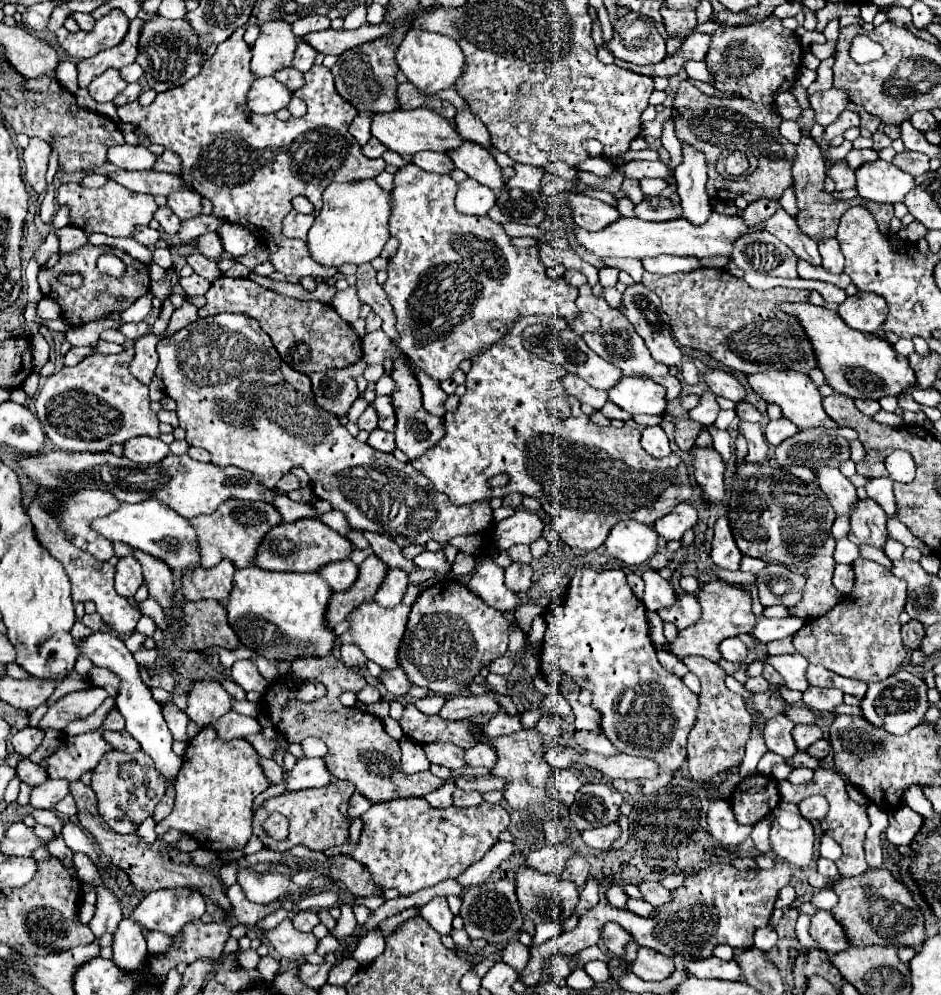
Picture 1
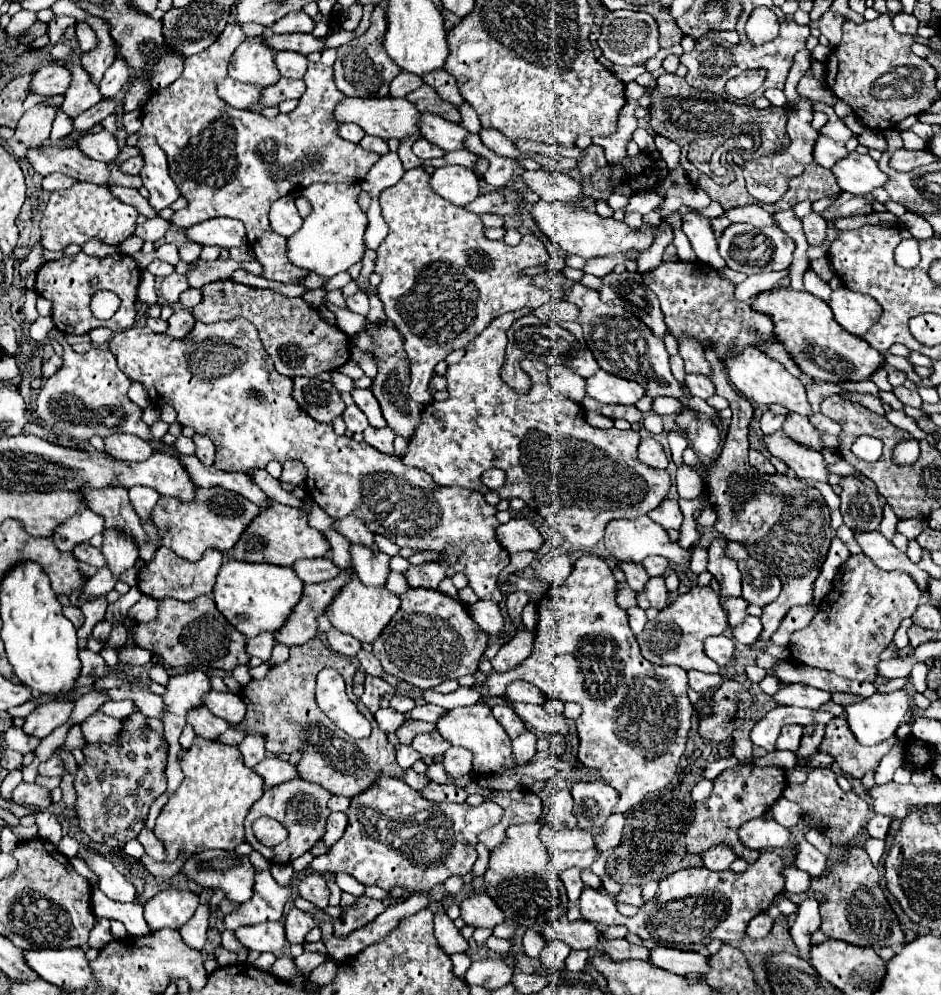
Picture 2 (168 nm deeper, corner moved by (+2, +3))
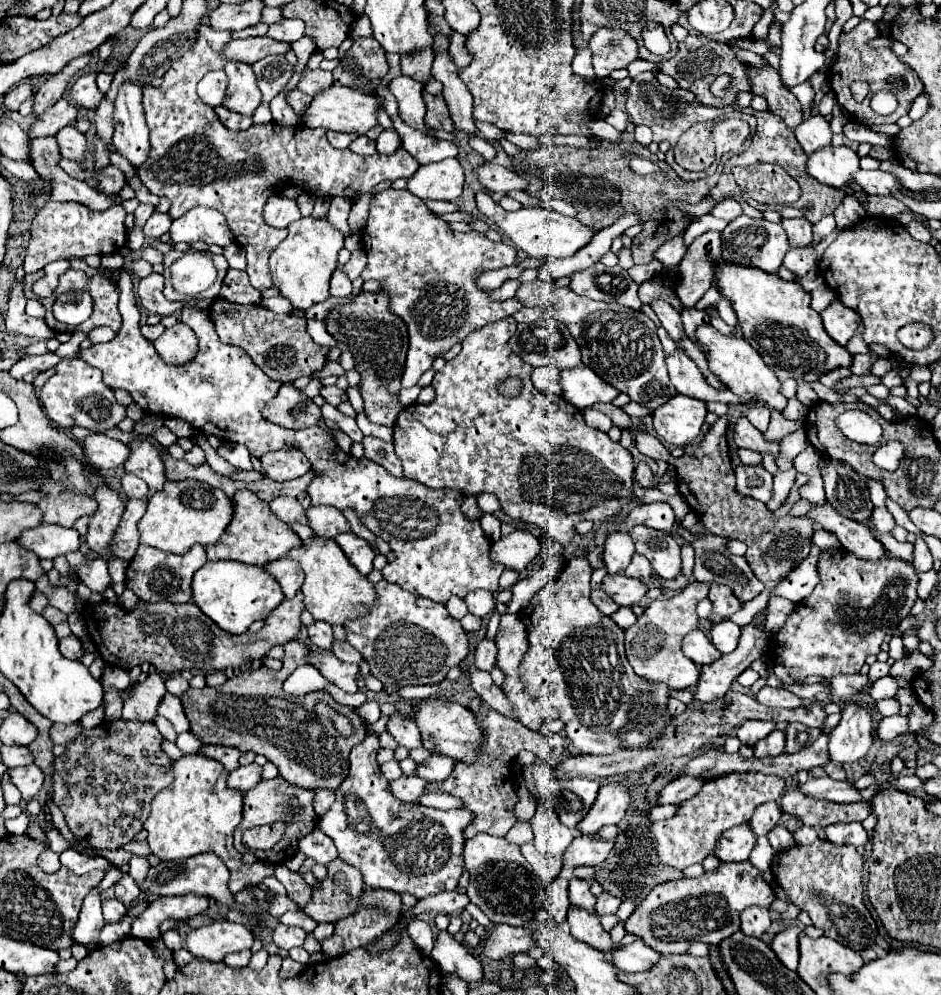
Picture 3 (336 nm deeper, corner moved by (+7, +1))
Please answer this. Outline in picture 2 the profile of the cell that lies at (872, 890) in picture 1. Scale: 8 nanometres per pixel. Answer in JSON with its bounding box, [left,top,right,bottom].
[810,847,906,951]

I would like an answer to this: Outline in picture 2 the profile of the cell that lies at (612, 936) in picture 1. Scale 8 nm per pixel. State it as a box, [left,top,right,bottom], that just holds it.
[542,917,600,949]

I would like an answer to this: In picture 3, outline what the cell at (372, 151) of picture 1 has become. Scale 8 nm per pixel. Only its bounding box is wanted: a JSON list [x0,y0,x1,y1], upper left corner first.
[349,135,377,155]

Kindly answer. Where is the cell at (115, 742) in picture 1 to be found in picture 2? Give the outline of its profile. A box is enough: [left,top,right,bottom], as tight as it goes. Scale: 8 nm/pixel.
[80,713,122,743]

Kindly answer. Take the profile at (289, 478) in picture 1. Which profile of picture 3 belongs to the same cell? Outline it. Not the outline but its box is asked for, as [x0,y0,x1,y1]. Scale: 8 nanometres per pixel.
[261,451,311,481]

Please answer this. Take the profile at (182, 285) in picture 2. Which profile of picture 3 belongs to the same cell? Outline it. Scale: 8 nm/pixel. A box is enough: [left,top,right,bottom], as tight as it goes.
[137,273,181,315]

